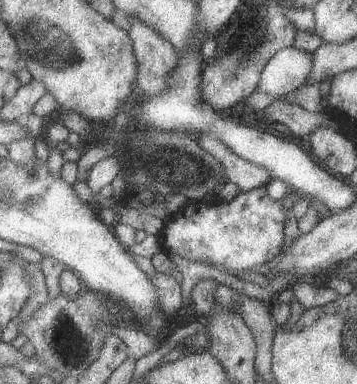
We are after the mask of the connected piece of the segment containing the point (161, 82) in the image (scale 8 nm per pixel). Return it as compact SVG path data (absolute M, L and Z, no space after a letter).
M131 16L131 28L126 33L133 42L137 60L138 91L151 96L163 92L167 88L167 78L173 74L179 60L173 44L137 16Z

